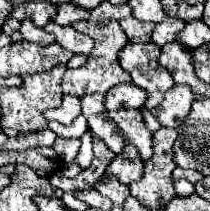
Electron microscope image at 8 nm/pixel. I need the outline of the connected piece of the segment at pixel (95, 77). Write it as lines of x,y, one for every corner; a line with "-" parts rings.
83,20
83,22
77,22
73,24
73,28
77,32
83,32
83,34
89,34
95,42
93,50
89,52
89,60
87,64
80,68
71,69
68,68
63,76
63,94
73,94
73,96
85,96
85,94
105,94
109,88
117,86
117,84
123,84
123,82
131,82
131,76
119,66
119,60
117,60
117,52
123,48
123,44
127,44
127,36
125,32
121,30
119,22
115,20
109,20
109,22
101,22
101,24
95,24
95,22
89,22
89,20

